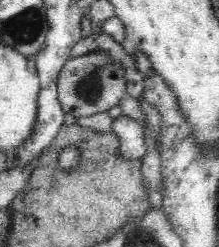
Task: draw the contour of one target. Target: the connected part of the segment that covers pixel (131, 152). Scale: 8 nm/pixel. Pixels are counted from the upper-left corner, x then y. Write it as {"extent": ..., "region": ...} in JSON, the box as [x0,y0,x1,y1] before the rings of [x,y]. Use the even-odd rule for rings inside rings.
{"extent":[111,115,144,159],"region":[[[120,115],[112,123],[111,132],[118,139],[119,153],[123,159],[139,159],[144,155],[144,130],[134,119]]]}

